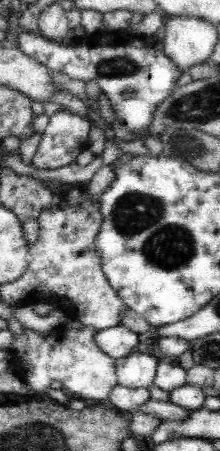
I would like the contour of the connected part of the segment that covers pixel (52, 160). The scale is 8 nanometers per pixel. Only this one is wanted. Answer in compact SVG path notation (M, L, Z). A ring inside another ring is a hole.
M60 107L40 134L32 164L38 169L58 169L74 163L88 147L90 129L86 118Z

